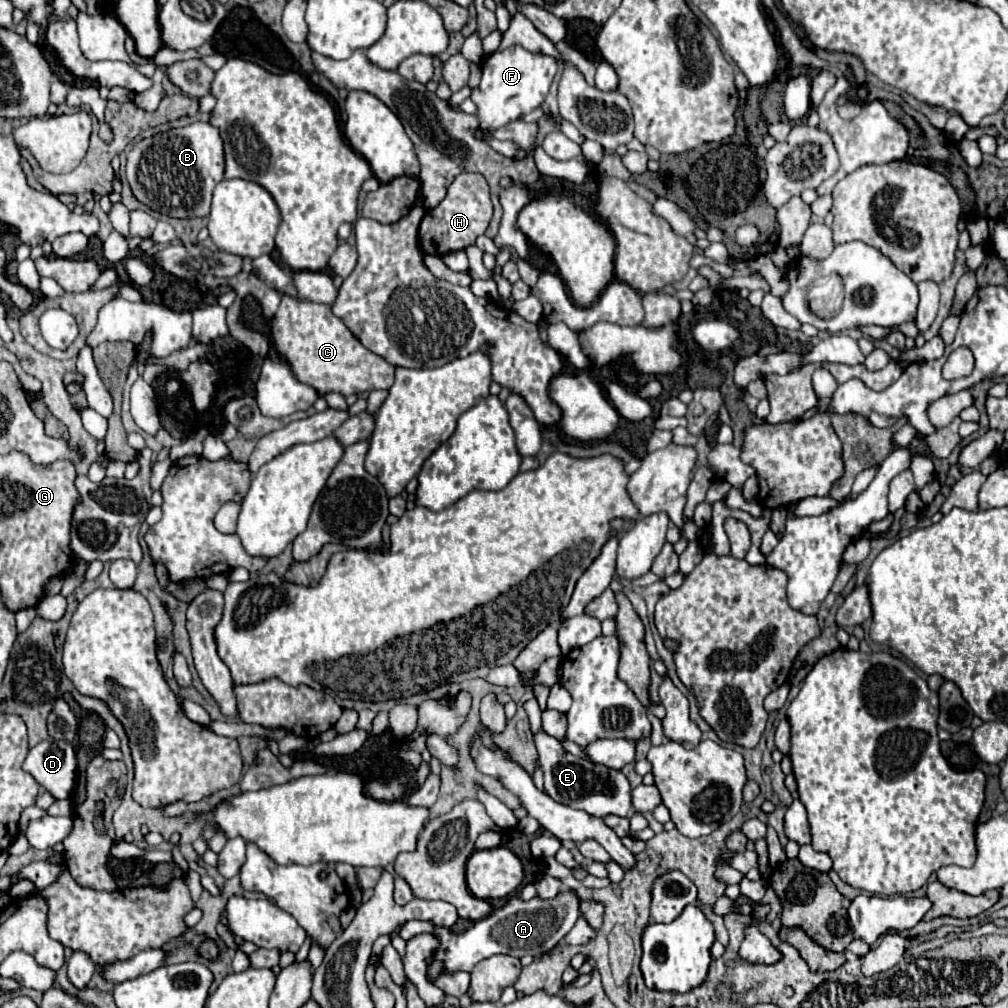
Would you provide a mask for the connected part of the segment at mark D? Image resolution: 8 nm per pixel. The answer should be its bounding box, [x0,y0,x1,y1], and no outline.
[24,740,76,800]

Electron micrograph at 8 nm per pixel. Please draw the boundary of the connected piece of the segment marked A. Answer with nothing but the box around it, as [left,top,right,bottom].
[399,890,580,972]

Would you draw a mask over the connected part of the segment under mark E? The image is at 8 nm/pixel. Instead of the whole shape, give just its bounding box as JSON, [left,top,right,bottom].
[536,732,634,818]

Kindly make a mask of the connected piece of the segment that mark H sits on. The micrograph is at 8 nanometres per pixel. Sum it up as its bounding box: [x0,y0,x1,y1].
[420,174,492,254]

